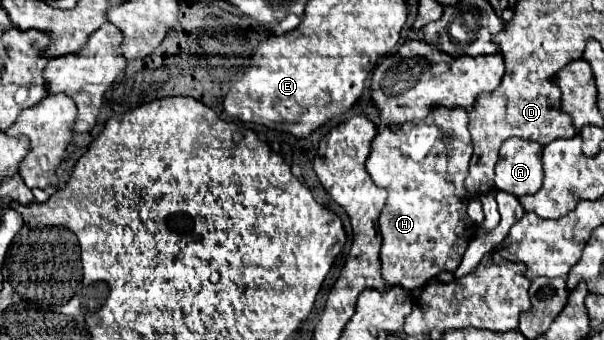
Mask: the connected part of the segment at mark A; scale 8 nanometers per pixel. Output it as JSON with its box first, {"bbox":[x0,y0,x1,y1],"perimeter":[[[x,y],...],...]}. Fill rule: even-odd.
{"bbox":[495,138,543,196],"perimeter":[[[509,138],[501,144],[495,184],[497,190],[525,196],[535,194],[541,188],[543,168],[541,168],[543,146],[531,140]]]}

